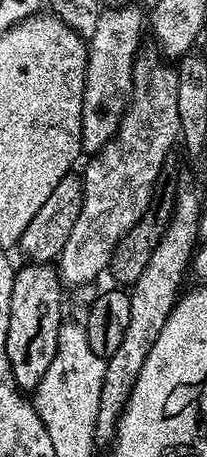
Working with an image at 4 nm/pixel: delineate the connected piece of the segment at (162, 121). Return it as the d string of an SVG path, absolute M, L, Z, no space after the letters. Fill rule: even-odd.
M143 52L136 57L127 115L119 125L115 139L105 144L105 148L101 148L88 161L91 163L81 170L81 216L77 216L77 224L73 224L73 232L69 232L69 240L65 240L65 248L57 259L60 279L68 287L83 286L110 267L115 245L151 206L157 176L165 160L172 157L174 150L171 149L180 141L177 116L179 72L170 61L155 54Z

